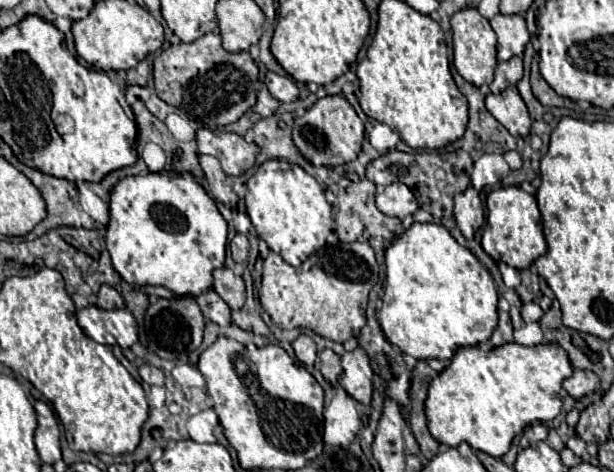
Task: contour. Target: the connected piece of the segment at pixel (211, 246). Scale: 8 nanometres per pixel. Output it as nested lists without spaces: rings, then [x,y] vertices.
[[[153,172],[147,176],[127,176],[111,192],[105,246],[111,254],[113,268],[127,284],[135,288],[163,286],[177,296],[199,296],[213,288],[213,270],[225,266],[227,222],[215,202],[187,172],[175,178]]]

